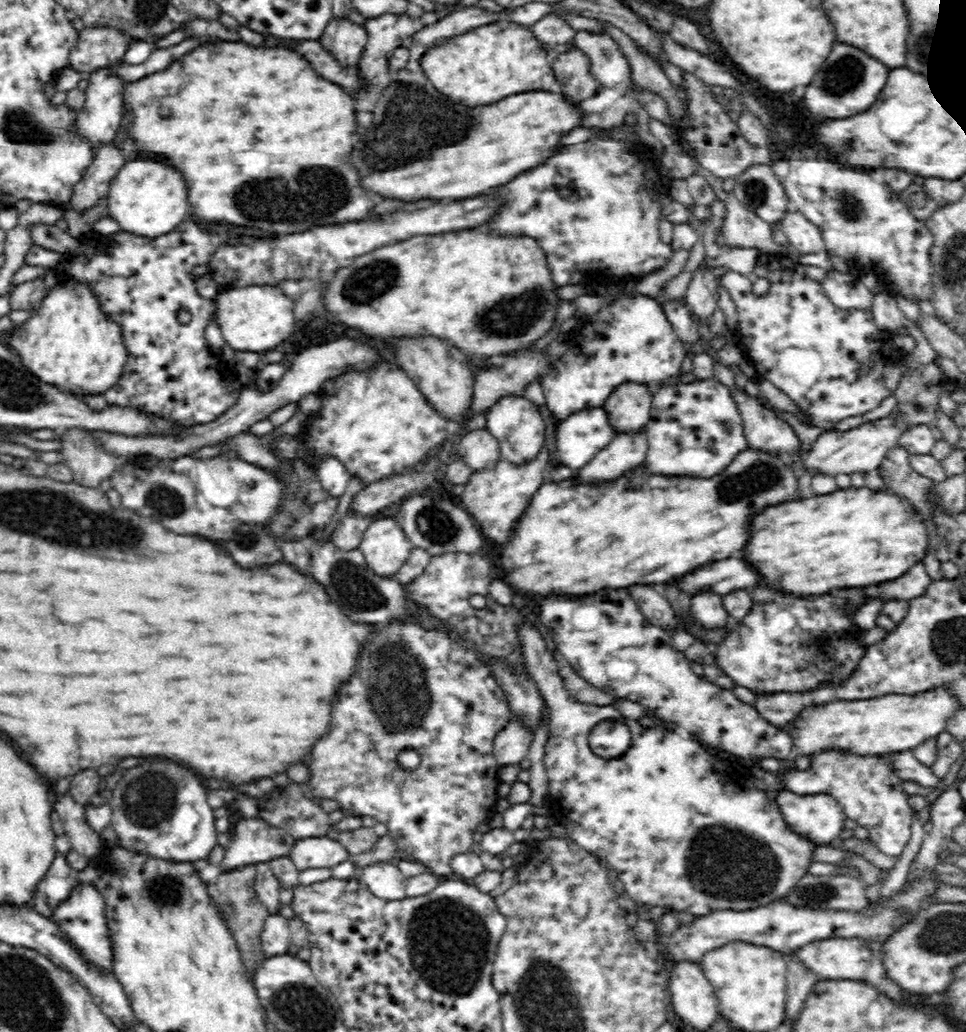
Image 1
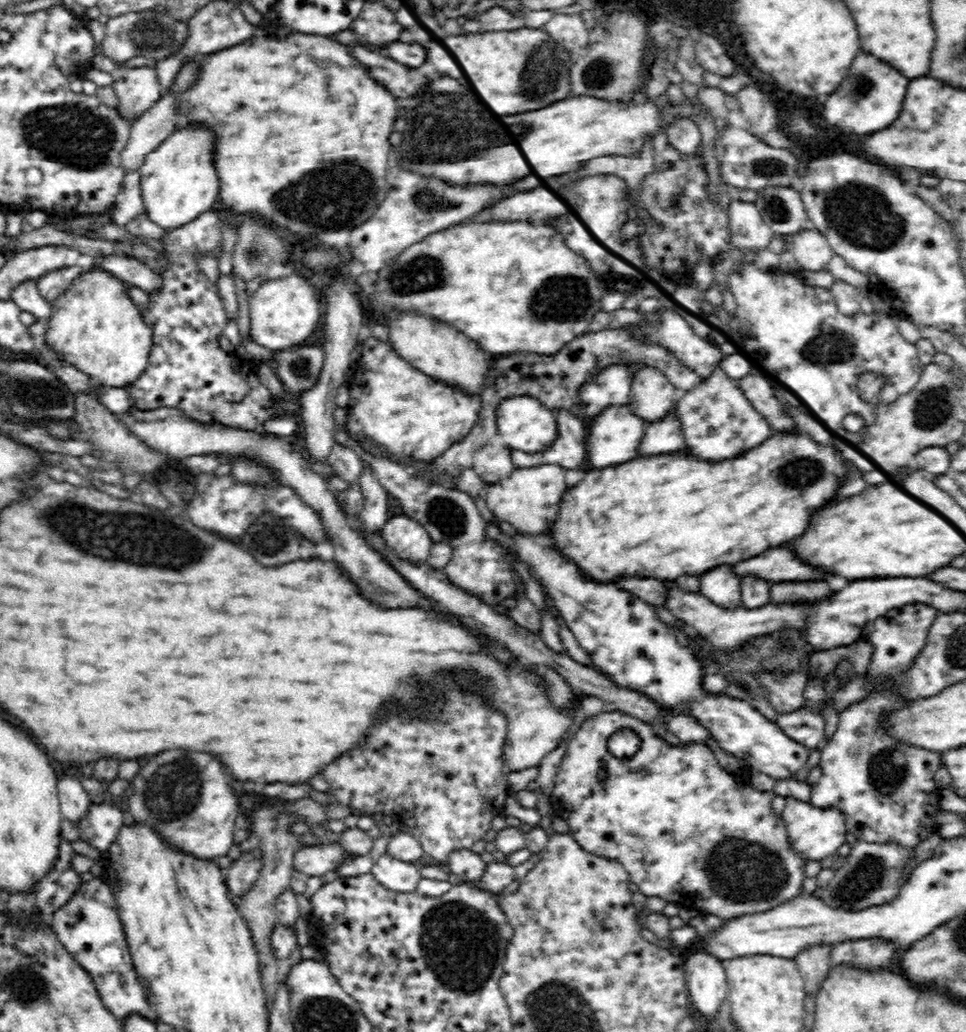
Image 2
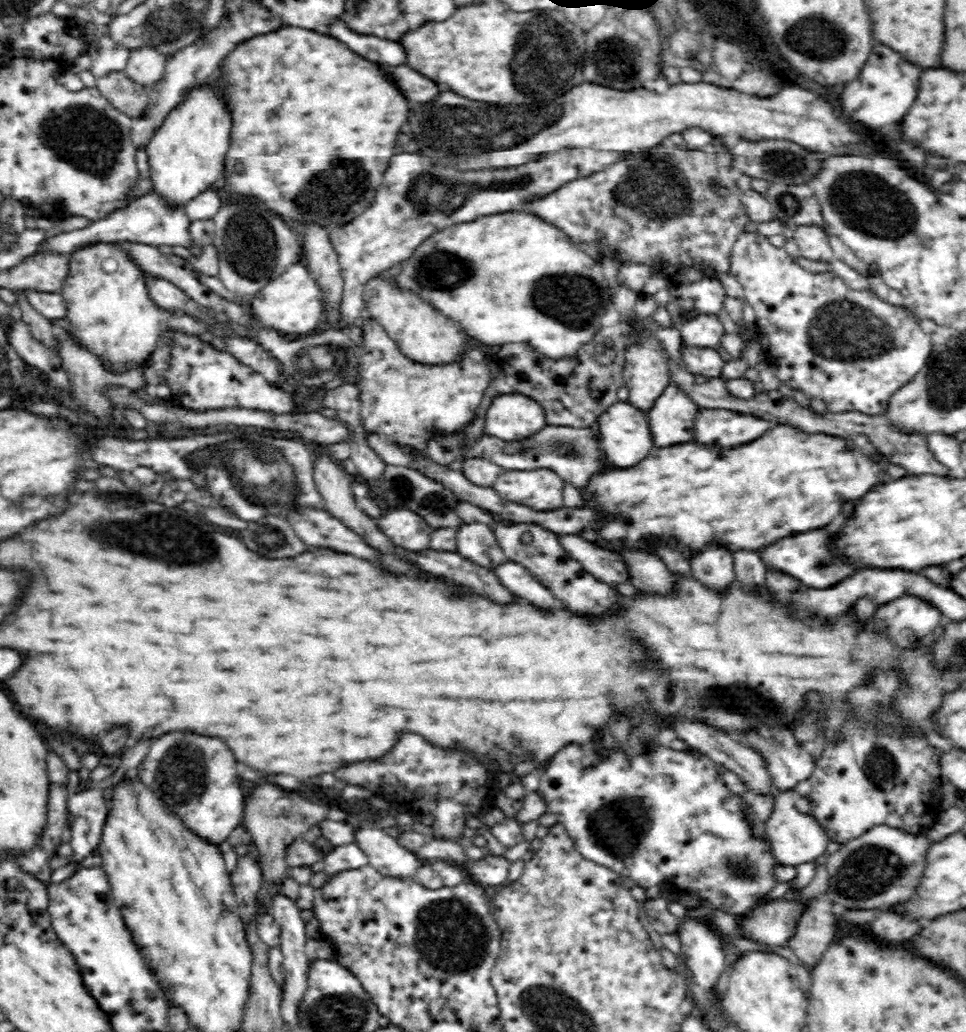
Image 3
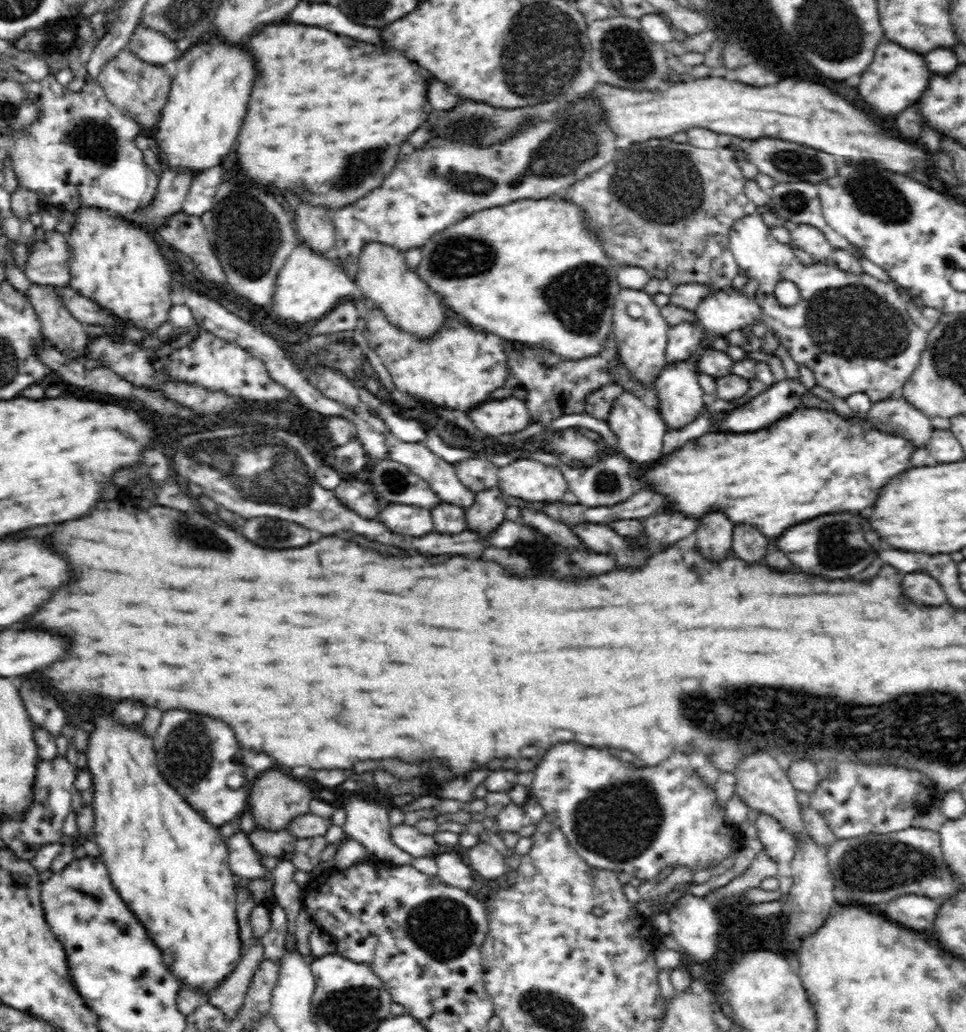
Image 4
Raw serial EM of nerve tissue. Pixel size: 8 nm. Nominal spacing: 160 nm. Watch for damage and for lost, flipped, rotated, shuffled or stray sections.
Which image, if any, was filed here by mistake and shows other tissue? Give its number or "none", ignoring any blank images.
none

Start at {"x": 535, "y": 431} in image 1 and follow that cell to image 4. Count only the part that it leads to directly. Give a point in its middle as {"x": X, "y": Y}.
{"x": 499, "y": 417}

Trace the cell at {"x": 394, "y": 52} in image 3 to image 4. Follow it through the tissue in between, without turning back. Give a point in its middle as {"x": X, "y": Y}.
{"x": 329, "y": 16}

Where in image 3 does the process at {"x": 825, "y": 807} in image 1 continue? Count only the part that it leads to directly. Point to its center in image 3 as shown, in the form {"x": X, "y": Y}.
{"x": 795, "y": 837}

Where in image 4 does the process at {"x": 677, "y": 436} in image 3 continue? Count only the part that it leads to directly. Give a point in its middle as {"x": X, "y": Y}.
{"x": 680, "y": 395}

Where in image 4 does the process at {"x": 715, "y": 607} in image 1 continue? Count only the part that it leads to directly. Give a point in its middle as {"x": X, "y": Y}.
{"x": 715, "y": 532}

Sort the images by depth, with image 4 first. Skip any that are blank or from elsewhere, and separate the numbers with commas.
4, 3, 2, 1

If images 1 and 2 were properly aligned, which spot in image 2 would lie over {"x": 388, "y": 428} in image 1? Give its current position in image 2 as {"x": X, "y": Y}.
{"x": 407, "y": 436}

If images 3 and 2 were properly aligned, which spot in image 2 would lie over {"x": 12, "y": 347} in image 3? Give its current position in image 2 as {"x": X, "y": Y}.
{"x": 13, "y": 346}

